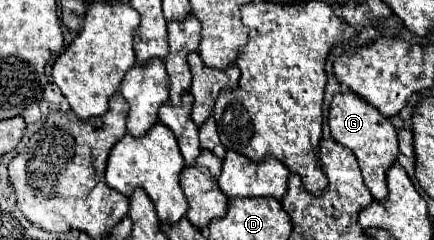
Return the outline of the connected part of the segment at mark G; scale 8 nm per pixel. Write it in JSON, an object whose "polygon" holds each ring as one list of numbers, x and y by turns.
{"polygon":[[346,92,346,94,336,94,330,106,330,114,328,114,328,124,330,124,330,132,332,138,350,148,356,158,358,164,362,168,362,176,366,186,370,188,374,200,384,202,388,196,388,186,386,186,386,172,392,164,398,162,398,138,396,138,396,130,390,124,388,118,384,118,376,108,368,106,360,96]]}

